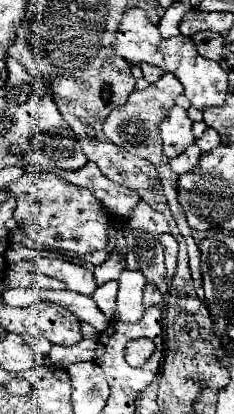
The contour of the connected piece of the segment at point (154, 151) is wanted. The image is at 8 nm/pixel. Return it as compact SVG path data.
M163 74L157 82L149 84L145 90L135 90L133 94L129 94L129 100L121 106L121 108L115 108L109 118L105 120L103 124L103 132L105 136L115 142L117 146L129 150L131 154L135 156L141 156L145 160L149 160L157 172L159 172L159 178L161 178L161 184L163 184L163 192L165 192L165 198L167 198L167 204L171 208L171 214L177 222L177 228L181 232L181 236L185 238L187 242L187 252L189 252L189 268L191 268L191 276L193 276L193 284L195 284L195 292L197 296L205 302L205 296L203 296L203 282L201 282L201 270L199 270L199 246L195 244L193 240L193 232L185 220L185 210L181 208L179 200L177 200L177 176L173 170L171 170L171 164L169 164L169 158L163 154L163 148L161 148L161 136L157 132L161 120L165 118L165 112L169 112L169 108L175 106L175 98L183 94L183 86L181 82L173 76L173 74Z

